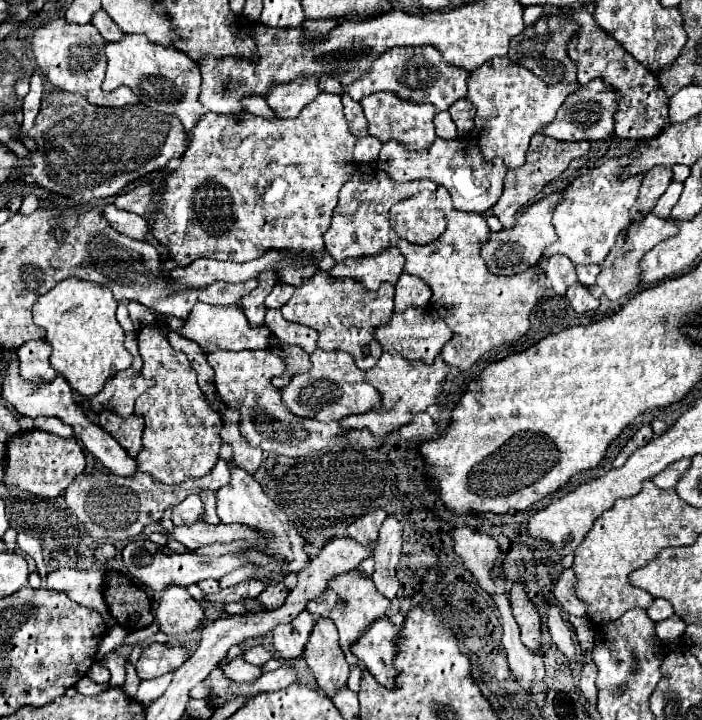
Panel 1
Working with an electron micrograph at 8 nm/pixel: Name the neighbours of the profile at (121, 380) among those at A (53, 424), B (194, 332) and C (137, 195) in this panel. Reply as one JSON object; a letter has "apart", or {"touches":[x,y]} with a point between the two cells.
{"A":"apart","B":"apart","C":"apart"}

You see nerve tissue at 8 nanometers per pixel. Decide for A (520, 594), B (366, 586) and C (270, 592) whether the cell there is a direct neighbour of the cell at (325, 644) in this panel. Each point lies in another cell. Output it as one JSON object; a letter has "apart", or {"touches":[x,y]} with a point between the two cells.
{"A":"apart","B":{"touches":[337,635]},"C":"apart"}

